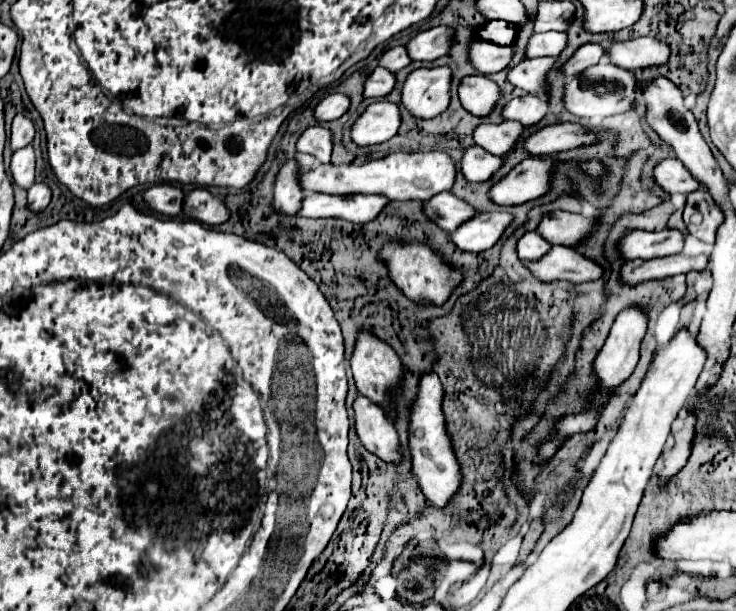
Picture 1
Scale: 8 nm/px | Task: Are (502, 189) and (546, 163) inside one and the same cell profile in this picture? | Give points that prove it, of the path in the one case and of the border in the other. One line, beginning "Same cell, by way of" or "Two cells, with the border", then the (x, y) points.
Same cell, by way of (528, 186)

